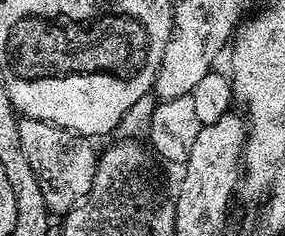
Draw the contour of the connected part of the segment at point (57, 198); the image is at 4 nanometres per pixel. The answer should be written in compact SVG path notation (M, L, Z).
M26 117L20 118L18 136L22 136L22 152L26 152L26 160L30 160L34 176L38 176L38 185L42 188L42 197L49 211L57 216L67 214L84 199L86 192L90 192L90 184L94 180L98 154L92 151L88 143L91 141L73 130L64 130L49 122Z

